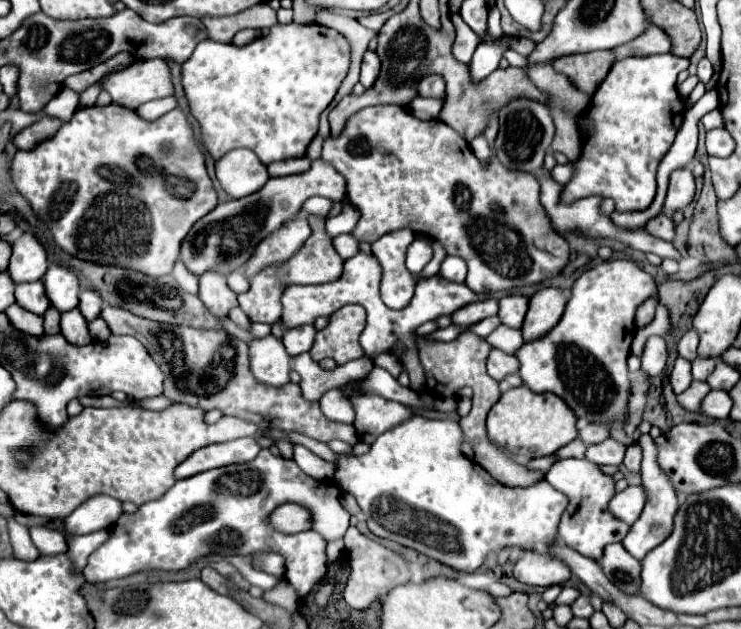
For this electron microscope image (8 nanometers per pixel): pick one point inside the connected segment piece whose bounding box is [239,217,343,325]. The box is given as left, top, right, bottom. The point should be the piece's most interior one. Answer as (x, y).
(317, 261)

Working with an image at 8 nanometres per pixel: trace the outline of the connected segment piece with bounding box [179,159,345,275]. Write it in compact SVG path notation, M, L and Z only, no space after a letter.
M315 159L309 173L301 173L297 177L277 177L269 179L261 191L247 195L243 199L219 203L207 217L201 217L187 233L185 241L181 243L179 261L193 273L201 275L207 269L215 269L217 273L231 273L237 267L243 267L249 257L253 255L257 243L275 233L285 221L297 217L305 199L321 195L331 201L345 199L345 179L339 175L331 165Z

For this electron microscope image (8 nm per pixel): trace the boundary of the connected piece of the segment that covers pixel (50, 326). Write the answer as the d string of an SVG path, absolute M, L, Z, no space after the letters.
M49 307L47 311L45 311L45 315L43 315L43 319L45 319L45 323L43 323L43 327L45 327L45 335L57 335L59 333L59 313L57 313L57 309L53 309L53 307Z

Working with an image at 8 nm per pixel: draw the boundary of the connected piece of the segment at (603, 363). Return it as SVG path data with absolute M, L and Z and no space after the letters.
M611 259L587 269L575 281L569 301L565 305L565 313L559 319L559 323L553 327L553 331L539 341L525 343L517 351L517 357L521 361L519 377L535 393L555 393L557 397L561 397L569 405L569 409L573 409L577 419L585 419L589 423L597 421L597 425L609 425L609 437L615 441L621 441L623 445L629 445L631 439L627 437L623 425L627 421L625 409L629 401L627 357L635 335L633 317L635 317L635 309L655 293L657 293L655 279L643 269L639 269L633 261Z

